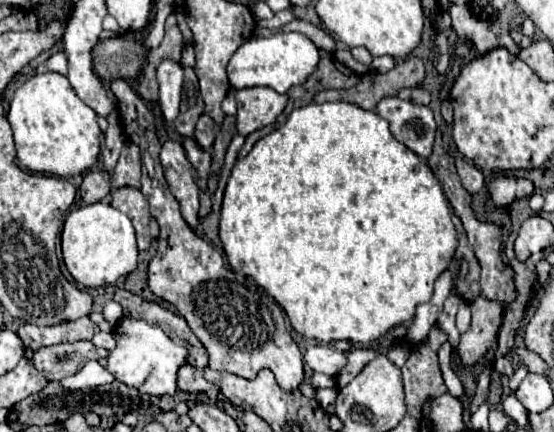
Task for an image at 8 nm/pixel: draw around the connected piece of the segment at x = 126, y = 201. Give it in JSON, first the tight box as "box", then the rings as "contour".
{"box":[111,188,151,250],"contour":[[[117,188],[111,192],[111,206],[119,212],[127,214],[137,232],[139,250],[147,250],[151,236],[149,236],[149,204],[147,198],[137,188]]]}

